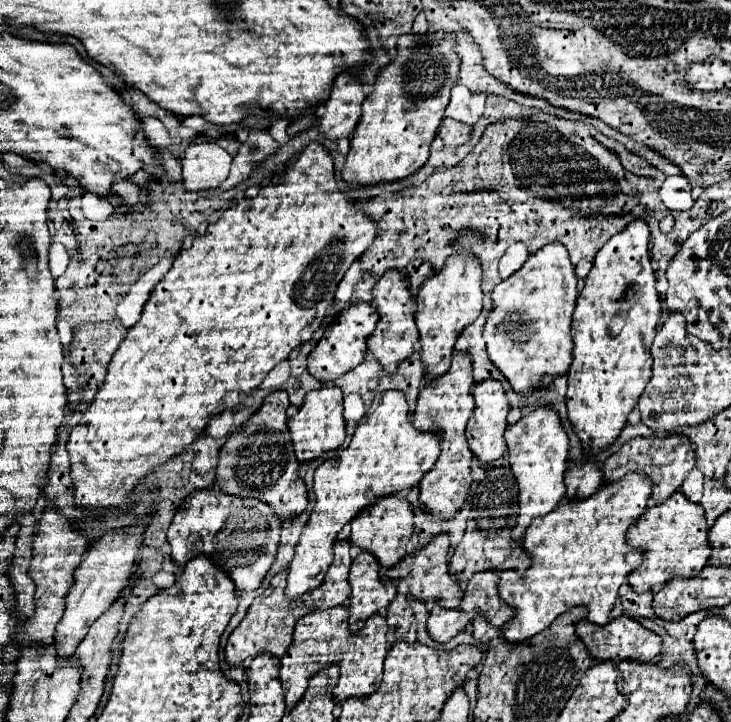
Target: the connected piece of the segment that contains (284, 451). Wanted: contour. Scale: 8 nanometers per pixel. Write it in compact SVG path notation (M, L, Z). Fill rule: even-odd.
M285 390L271 392L247 422L229 434L219 450L217 464L217 486L225 494L263 500L281 520L293 518L307 508L307 488L299 470L301 464L295 458L291 432L287 430L287 406L289 398Z

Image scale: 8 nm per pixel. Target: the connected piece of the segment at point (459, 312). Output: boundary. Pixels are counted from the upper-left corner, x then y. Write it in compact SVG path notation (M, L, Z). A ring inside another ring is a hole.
M459 250L451 254L445 266L421 284L417 292L415 320L419 330L419 342L421 342L421 360L425 364L425 372L429 378L437 378L449 370L455 340L459 332L479 316L481 300L483 300L481 264L467 250Z

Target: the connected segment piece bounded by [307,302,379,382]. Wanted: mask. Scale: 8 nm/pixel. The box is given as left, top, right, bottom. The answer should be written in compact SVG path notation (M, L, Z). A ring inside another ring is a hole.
M355 302L347 310L339 314L337 324L333 324L327 334L317 342L317 346L311 350L307 358L307 368L309 372L319 380L319 382L329 382L345 374L347 370L353 370L359 366L365 358L367 352L367 338L373 334L375 326L379 322L379 314L373 304L367 302Z

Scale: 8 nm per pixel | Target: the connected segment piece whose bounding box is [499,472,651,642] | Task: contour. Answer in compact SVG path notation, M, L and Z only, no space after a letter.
M627 472L619 482L611 482L601 486L589 498L573 498L569 502L561 502L553 512L543 516L541 520L533 520L525 532L521 546L531 554L531 568L525 576L519 576L517 570L503 570L499 576L499 596L509 606L517 610L515 618L505 626L505 638L511 642L523 642L537 632L545 630L559 614L573 606L587 606L589 620L593 624L607 624L609 612L615 604L617 590L623 584L625 576L633 572L643 560L643 552L631 548L627 542L627 528L643 514L647 508L647 500L651 496L651 478L643 478L639 472Z

